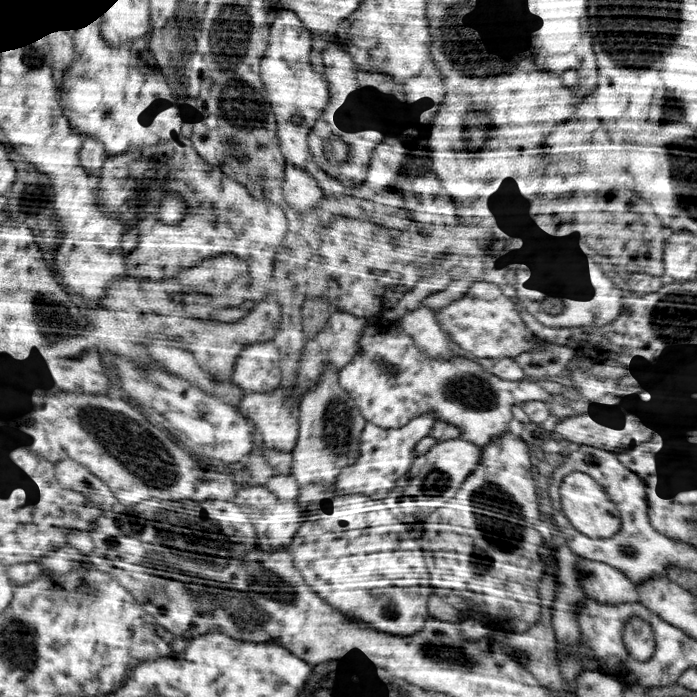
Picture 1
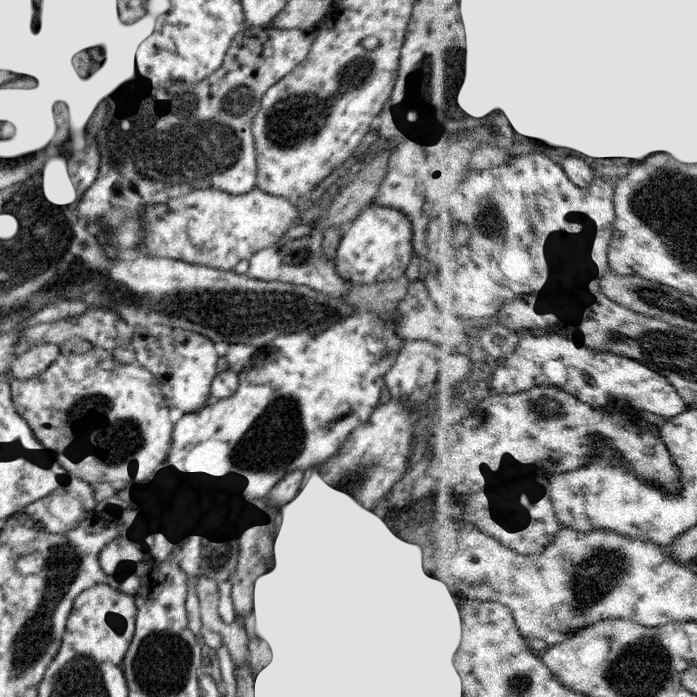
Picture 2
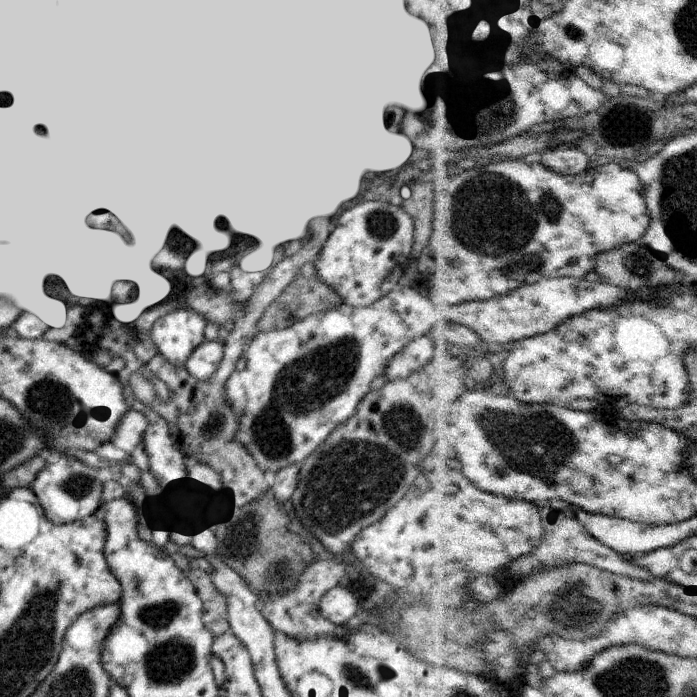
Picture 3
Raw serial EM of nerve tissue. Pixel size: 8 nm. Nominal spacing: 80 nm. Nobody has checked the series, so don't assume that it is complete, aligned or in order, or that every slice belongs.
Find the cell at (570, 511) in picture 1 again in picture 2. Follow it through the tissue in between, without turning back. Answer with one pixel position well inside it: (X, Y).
(161, 673)

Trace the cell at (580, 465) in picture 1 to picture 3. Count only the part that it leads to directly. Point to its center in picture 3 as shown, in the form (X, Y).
(46, 575)

